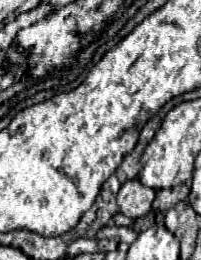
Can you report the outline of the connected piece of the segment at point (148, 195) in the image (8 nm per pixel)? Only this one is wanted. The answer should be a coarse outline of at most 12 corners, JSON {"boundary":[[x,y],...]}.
{"boundary":[[138,179],[118,191],[120,213],[144,217],[154,201],[154,189]]}

